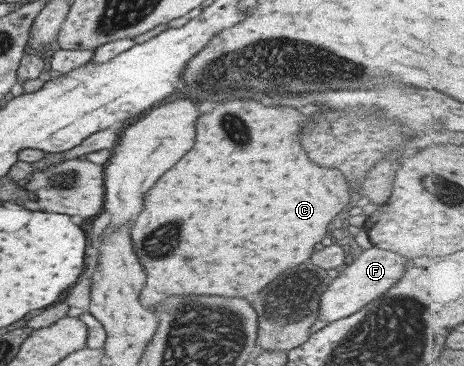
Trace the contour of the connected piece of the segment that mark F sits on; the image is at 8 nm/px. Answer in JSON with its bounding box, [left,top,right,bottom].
[317,246,408,322]

